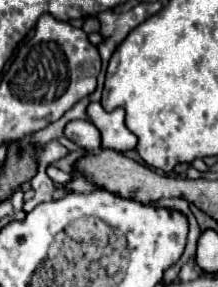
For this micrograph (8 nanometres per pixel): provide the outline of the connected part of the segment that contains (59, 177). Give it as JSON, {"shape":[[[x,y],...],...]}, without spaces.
{"shape":[[[49,167],[49,169],[47,169],[47,175],[49,175],[55,183],[59,183],[59,185],[69,183],[69,181],[75,179],[75,175],[71,175],[71,173],[63,173],[63,171],[57,169],[57,167]]]}

